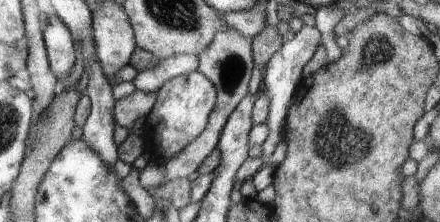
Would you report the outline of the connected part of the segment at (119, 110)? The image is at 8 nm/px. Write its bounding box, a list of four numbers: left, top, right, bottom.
[113,88,157,131]

